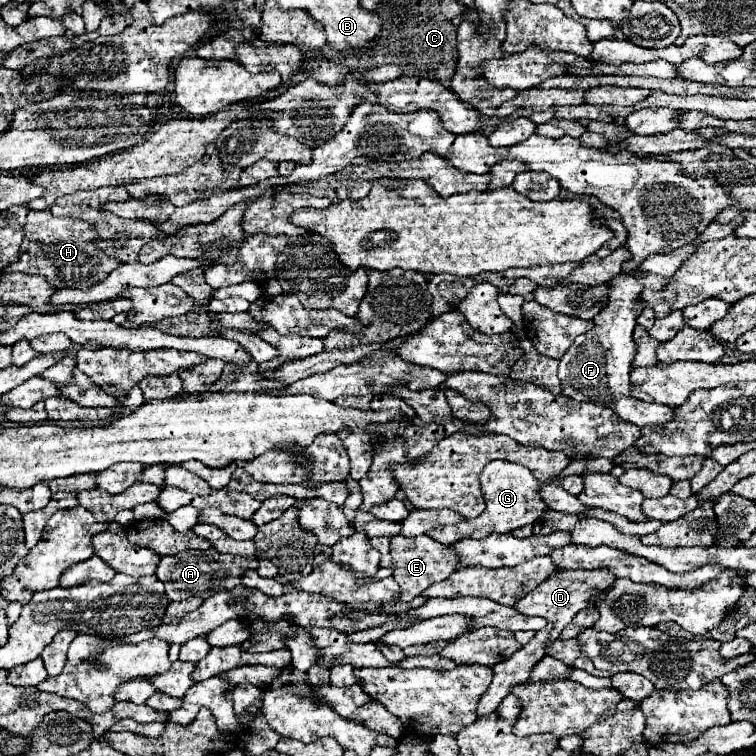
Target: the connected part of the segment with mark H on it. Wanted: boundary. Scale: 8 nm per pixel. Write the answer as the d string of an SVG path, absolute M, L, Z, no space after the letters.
M49 213L37 215L41 219L31 221L25 225L25 237L19 251L19 261L9 263L3 271L13 273L31 273L43 275L47 283L55 289L73 287L73 289L89 289L97 281L103 281L113 269L117 269L119 261L109 261L103 253L95 249L95 233L91 225L81 219L55 219Z

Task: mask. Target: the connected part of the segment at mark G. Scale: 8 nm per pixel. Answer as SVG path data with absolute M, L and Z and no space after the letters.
M491 461L485 465L481 473L481 491L487 505L485 511L477 519L465 519L455 525L441 525L437 529L431 529L429 537L443 545L453 545L455 541L461 541L467 537L481 539L495 531L505 533L505 531L513 531L523 525L535 523L541 517L541 513L547 511L547 505L541 501L541 495L537 493L537 489L539 489L539 481L533 477L533 473L527 467L509 463L509 461Z

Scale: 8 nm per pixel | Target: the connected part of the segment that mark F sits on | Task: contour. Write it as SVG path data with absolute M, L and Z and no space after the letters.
M695 243L679 247L675 251L663 253L663 255L651 255L647 257L645 263L641 263L639 271L647 273L645 277L633 277L633 275L617 275L609 283L609 301L607 307L593 319L595 327L579 335L573 345L567 349L567 353L561 357L559 363L559 379L561 379L561 391L577 401L591 401L601 407L613 409L623 421L629 421L637 427L645 425L663 425L673 421L675 411L667 405L659 403L643 403L631 395L631 361L635 357L635 343L633 343L633 329L635 329L635 317L637 317L637 305L639 293L649 287L649 289L663 289L673 273L679 269L679 265L693 255Z

